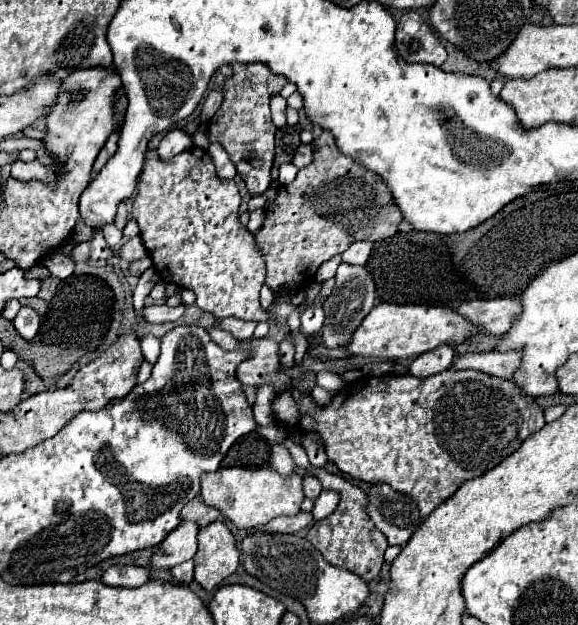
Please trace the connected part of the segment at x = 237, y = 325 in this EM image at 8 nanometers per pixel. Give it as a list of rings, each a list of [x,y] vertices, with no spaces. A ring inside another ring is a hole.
[[[226,317],[226,319],[218,319],[216,321],[220,329],[232,333],[236,339],[246,339],[246,337],[252,337],[254,333],[254,327],[256,323],[254,321],[240,321],[236,317]]]

